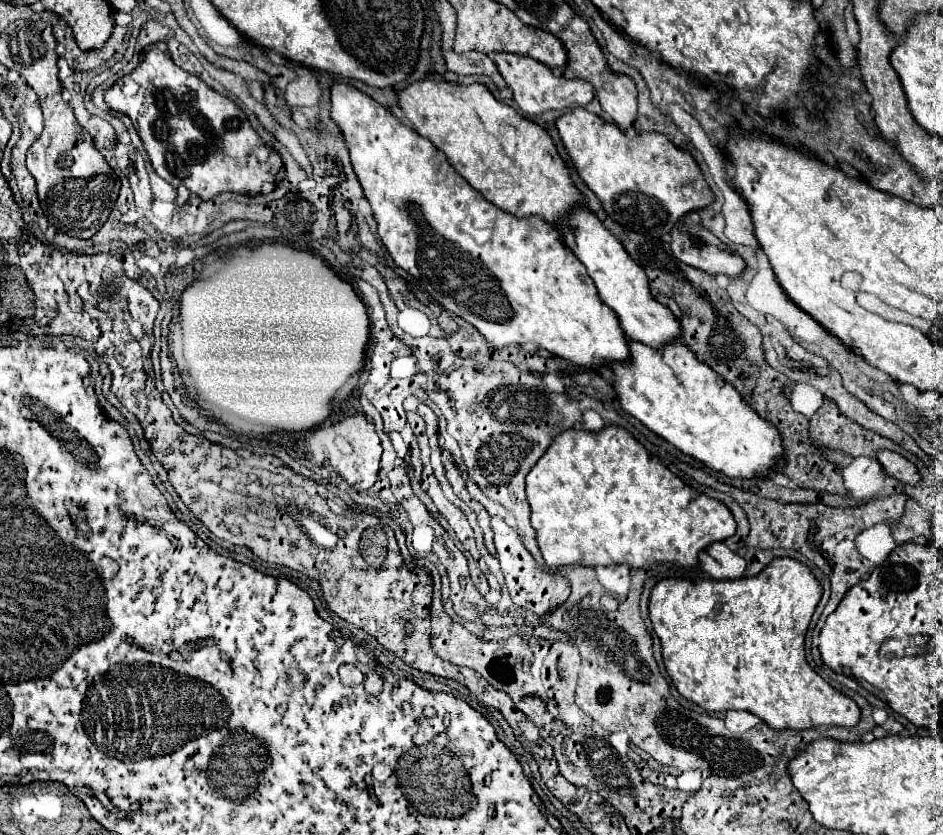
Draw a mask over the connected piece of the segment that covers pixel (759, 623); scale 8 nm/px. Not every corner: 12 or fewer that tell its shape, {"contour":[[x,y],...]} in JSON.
{"contour":[[774,558],[736,580],[664,578],[666,672],[708,712],[856,726],[806,662],[822,596]]}

